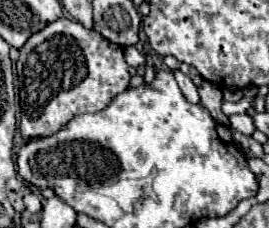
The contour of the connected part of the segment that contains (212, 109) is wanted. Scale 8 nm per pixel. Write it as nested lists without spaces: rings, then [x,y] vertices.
[[[203,81],[203,87],[199,89],[199,97],[201,97],[201,105],[207,107],[207,111],[211,113],[211,117],[221,123],[221,125],[229,125],[229,117],[221,111],[221,103],[223,103],[223,92],[217,85]]]

